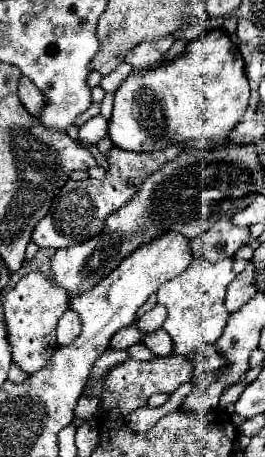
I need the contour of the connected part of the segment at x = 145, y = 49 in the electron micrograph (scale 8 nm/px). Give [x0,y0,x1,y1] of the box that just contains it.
[125,37,175,69]

